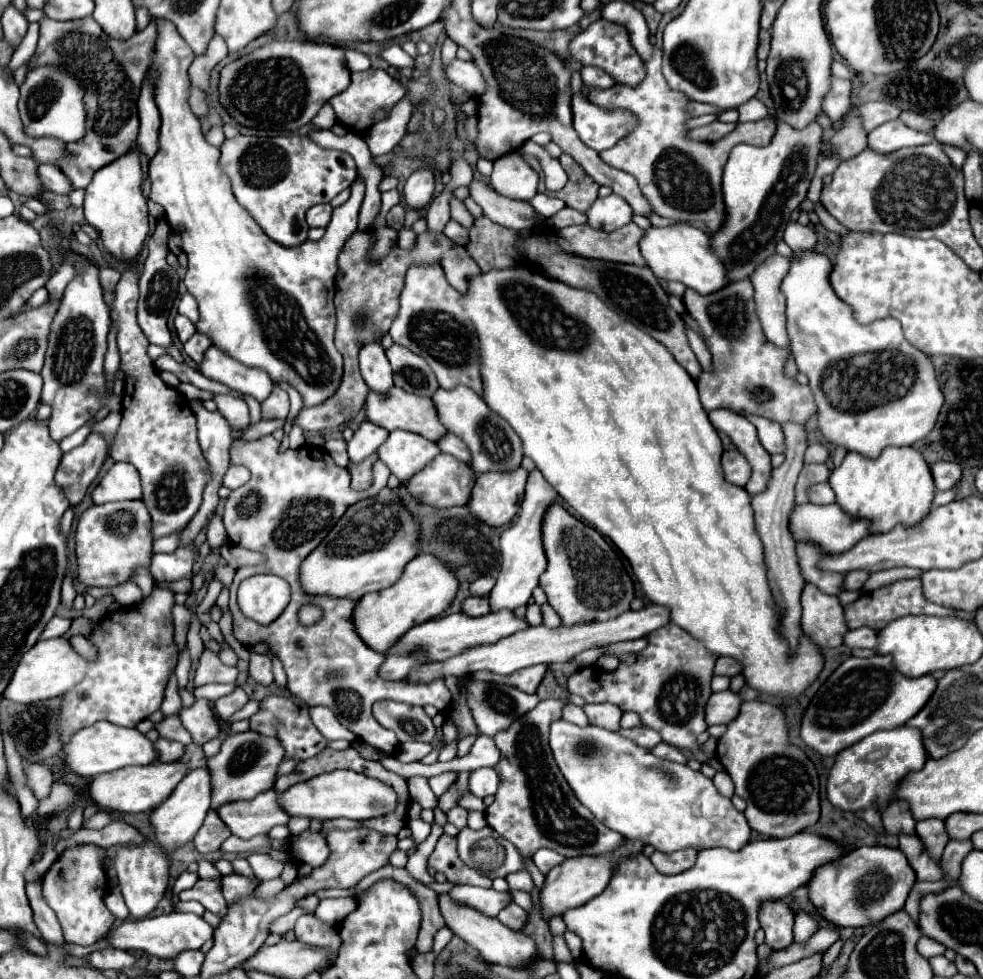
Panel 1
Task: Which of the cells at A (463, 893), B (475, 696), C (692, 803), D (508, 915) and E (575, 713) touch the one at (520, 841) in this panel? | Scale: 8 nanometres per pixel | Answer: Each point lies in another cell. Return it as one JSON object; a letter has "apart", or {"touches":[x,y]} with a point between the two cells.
{"A":"apart","B":{"touches":[515,720]},"C":{"touches":[571,787]},"D":"apart","E":{"touches":[562,710]}}

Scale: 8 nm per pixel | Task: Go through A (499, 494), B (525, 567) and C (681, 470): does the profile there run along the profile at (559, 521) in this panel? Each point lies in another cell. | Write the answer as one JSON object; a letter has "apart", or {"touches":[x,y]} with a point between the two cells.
{"A":"apart","B":{"touches":[542,539]},"C":{"touches":[606,540]}}

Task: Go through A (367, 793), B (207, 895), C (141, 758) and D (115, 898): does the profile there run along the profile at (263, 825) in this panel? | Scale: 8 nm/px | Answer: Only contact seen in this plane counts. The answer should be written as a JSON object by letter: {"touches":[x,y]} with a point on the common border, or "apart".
{"A":{"touches":[282,807]},"B":"apart","C":"apart","D":"apart"}

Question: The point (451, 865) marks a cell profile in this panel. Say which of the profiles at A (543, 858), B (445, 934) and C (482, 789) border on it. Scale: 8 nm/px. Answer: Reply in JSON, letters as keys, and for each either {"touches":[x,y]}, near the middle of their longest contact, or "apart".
{"A":"apart","B":"apart","C":"apart"}

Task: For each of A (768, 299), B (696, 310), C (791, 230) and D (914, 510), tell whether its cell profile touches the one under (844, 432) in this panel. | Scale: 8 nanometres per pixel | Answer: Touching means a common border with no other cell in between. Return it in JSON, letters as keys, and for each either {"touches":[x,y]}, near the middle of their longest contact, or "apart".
{"A":{"touches":[784,302]},"B":{"touches":[813,398]},"C":{"touches":[803,249]},"D":{"touches":[880,453]}}

